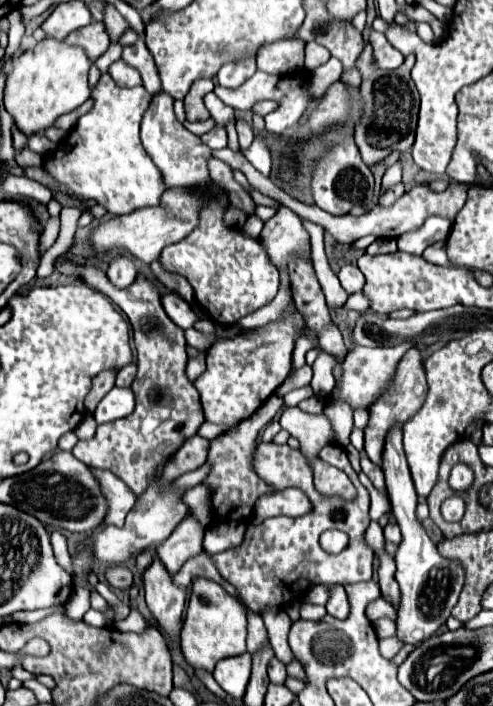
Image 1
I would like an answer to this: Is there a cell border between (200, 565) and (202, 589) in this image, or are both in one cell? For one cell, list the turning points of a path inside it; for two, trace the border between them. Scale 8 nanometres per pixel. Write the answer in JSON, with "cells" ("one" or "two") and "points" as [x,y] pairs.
{"cells":"two","points":[[192,581],[195,576],[204,576],[204,579],[215,580],[216,583],[222,584],[223,588],[227,589],[228,595],[237,597]]}

